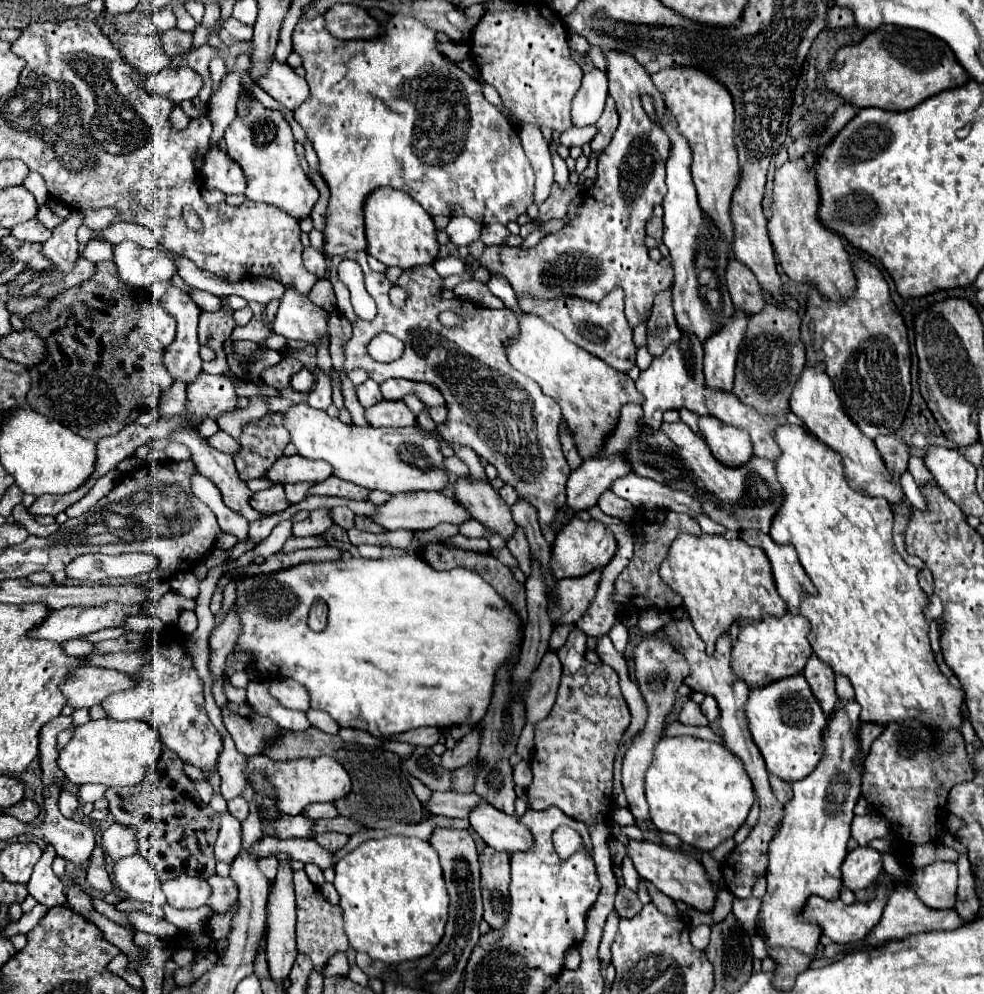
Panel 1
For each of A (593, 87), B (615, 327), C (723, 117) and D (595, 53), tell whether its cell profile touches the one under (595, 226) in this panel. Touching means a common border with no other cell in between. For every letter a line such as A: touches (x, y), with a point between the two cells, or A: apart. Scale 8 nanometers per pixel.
A: touches (608, 83)
B: touches (601, 301)
C: touches (658, 91)
D: touches (606, 60)

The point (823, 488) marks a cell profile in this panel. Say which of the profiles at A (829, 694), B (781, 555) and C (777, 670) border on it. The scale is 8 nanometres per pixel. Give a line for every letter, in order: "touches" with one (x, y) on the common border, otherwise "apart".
A: touches (824, 663)
B: touches (801, 566)
C: touches (809, 631)

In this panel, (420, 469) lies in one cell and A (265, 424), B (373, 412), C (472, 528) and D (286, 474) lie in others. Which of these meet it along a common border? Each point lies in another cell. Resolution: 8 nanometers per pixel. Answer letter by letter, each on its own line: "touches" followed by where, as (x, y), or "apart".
A: touches (285, 427)
B: touches (390, 426)
C: apart
D: touches (318, 459)

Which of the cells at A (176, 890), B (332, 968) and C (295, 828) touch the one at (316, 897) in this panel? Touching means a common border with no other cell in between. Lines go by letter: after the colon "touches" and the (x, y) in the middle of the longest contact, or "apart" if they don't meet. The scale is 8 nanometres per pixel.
A: apart
B: touches (330, 959)
C: apart

